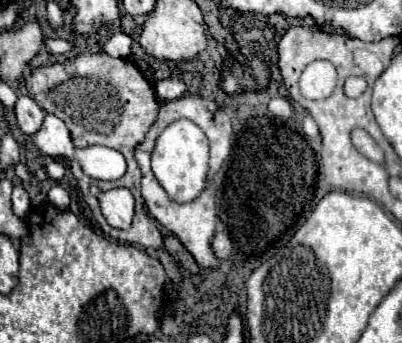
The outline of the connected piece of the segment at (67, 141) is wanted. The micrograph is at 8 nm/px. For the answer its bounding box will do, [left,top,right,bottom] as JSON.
[33,115,75,157]

